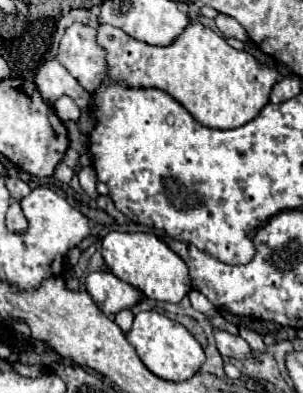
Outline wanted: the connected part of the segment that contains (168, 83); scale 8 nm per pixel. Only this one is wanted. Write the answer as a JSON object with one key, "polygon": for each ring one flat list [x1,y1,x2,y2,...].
{"polygon":[[191,22,169,46,139,42,115,26,99,26,97,40,107,50,107,76,131,88,159,88,167,92,207,128,227,130,247,124,269,102,273,84,283,78,275,68,259,64,247,52,235,50,223,36,199,22]]}

